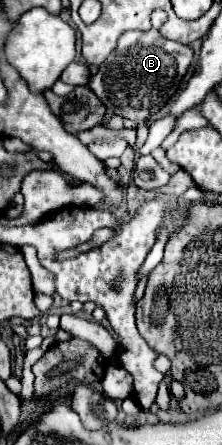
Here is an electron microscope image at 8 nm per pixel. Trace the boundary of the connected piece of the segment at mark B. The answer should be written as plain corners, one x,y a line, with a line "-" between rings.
158,30
126,32
110,58
90,76
88,86
104,102
108,112
132,118
138,124
154,116
178,90
188,66
192,62
190,46
170,42
160,36

